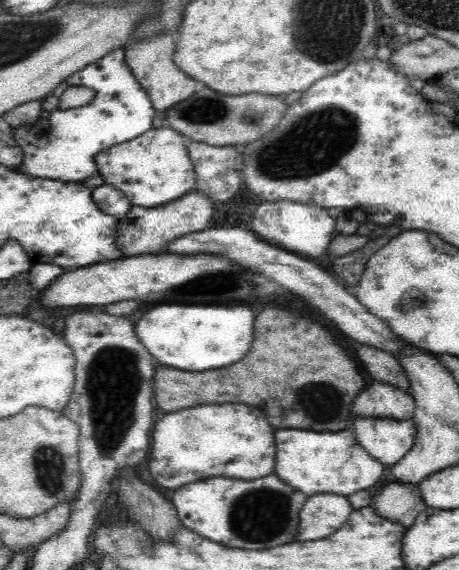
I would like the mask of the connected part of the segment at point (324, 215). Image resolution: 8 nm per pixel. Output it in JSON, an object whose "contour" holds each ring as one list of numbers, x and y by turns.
{"contour":[[281,201,281,203,261,203,253,217,251,217,251,231,265,241,271,247,291,251,301,257,313,257,319,259,321,255,327,253,331,241,335,239,335,221,337,217,331,215,329,209,323,207,307,207,305,203,291,203,291,201]]}

